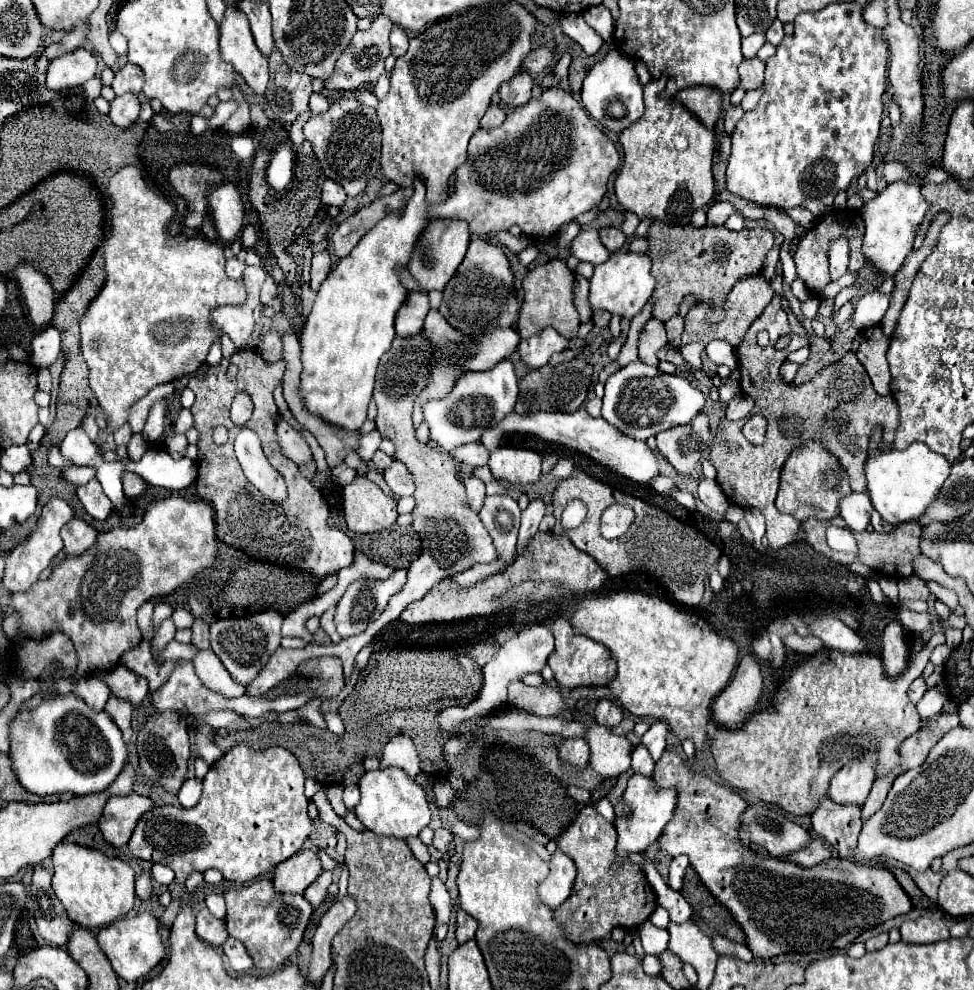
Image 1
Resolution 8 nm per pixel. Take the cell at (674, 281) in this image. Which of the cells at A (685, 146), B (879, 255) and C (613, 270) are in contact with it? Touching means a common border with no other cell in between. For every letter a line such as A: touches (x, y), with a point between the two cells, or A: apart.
A: touches (670, 224)
B: apart
C: touches (651, 273)

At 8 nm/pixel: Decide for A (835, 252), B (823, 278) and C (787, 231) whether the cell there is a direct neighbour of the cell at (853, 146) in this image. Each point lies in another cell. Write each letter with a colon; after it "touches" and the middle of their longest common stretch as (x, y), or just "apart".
A: apart
B: touches (826, 214)
C: touches (777, 208)

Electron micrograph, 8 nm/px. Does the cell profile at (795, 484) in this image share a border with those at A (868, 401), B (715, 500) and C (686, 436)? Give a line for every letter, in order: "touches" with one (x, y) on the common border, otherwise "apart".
A: touches (783, 465)
B: apart
C: apart

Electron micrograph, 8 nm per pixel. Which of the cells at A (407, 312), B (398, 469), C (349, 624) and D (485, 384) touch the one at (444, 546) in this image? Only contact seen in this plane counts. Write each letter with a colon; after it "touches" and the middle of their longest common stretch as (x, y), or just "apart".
A: touches (409, 337)
B: touches (409, 472)
C: touches (383, 609)
D: touches (440, 448)

